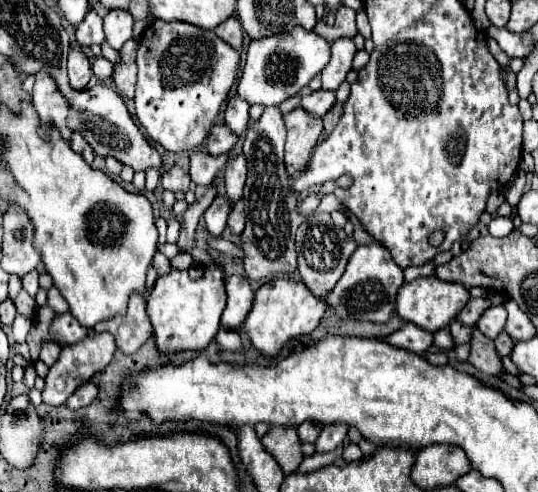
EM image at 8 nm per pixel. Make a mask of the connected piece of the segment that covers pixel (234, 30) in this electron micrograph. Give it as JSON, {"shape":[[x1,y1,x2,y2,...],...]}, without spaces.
{"shape":[[229,17,229,19,227,19,227,21,223,21,221,25,217,25,215,33,217,33,219,37,223,37,231,47,241,49,243,35,241,35,241,25,239,25,237,17]]}

